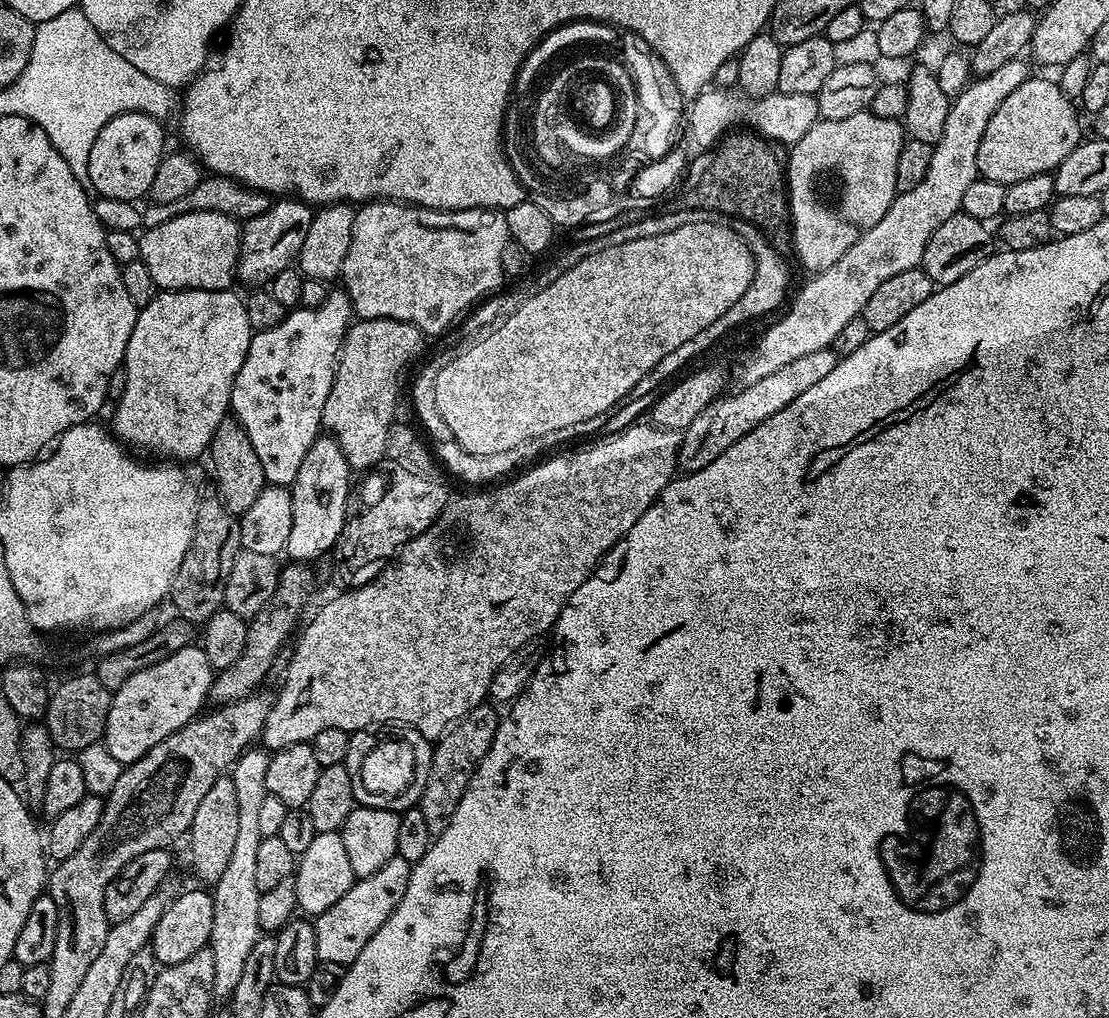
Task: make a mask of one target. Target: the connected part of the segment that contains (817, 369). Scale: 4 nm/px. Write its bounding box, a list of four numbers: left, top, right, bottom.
[679,347,837,472]

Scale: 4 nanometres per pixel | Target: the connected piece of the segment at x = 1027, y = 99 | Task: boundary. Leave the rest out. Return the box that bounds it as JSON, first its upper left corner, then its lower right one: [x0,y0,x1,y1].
[977,79,1082,186]

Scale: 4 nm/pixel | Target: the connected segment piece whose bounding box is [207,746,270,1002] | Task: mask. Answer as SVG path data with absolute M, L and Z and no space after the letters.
M249 746L237 756L236 763L230 769L238 798L238 834L226 871L210 892L214 922L207 942L207 947L214 954L216 981L212 987L212 995L220 1002L227 1001L234 986L238 986L238 981L242 979L242 969L246 967L246 958L250 955L250 950L254 950L254 942L262 934L258 926L258 898L261 893L256 880L255 860L258 846L265 837L258 831L258 821L262 802L269 796L266 790L266 766L269 759L269 753L263 747Z

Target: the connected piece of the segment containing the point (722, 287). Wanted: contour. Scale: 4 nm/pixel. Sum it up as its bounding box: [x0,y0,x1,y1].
[434,218,756,455]

